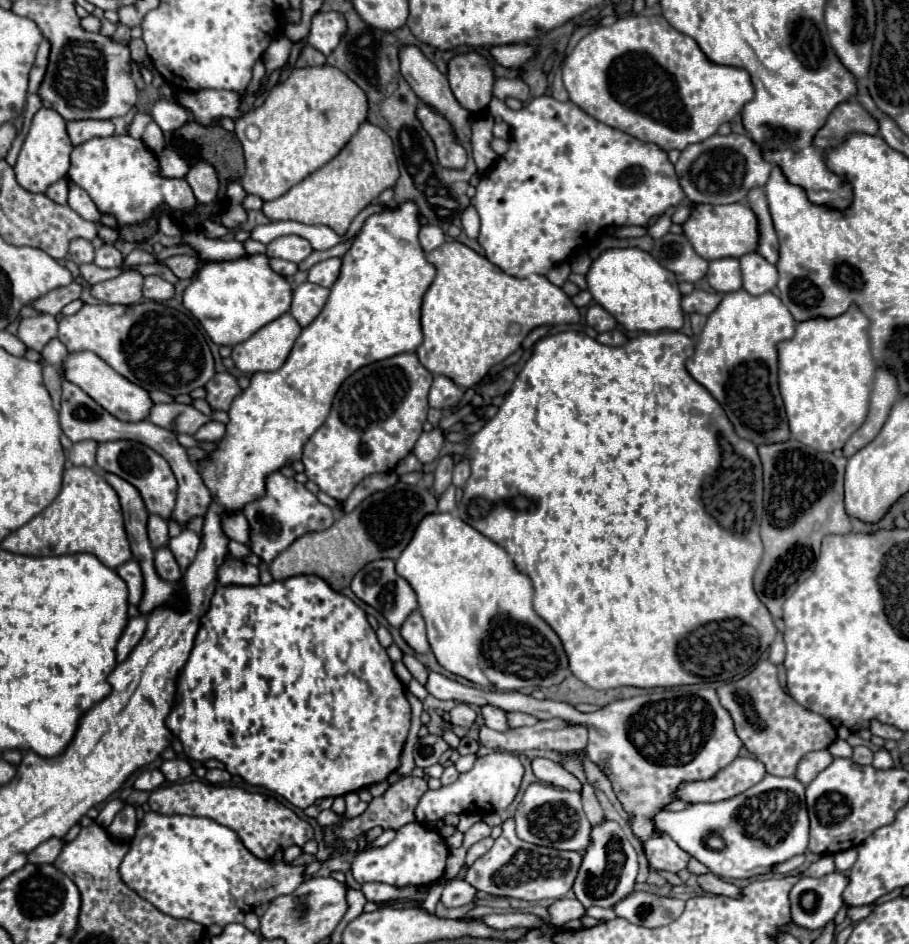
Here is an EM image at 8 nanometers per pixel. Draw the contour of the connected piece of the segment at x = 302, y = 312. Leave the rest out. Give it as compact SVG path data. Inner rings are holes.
M310 281L302 283L294 291L294 297L292 297L292 307L290 307L292 317L302 327L310 325L316 319L316 315L320 313L320 309L324 307L324 303L328 299L328 293L330 293L330 289L326 289L322 285L314 285Z

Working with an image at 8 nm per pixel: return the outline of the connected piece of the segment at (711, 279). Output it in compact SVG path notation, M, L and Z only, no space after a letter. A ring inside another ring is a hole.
M722 257L716 261L710 261L710 269L706 273L708 283L718 293L730 293L742 287L742 275L740 265L736 257Z

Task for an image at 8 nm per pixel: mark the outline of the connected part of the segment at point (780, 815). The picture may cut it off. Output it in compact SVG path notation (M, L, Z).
M766 775L760 783L752 785L752 789L746 789L728 801L696 803L678 813L660 809L652 821L656 829L668 833L680 849L722 879L750 879L764 875L778 863L806 853L808 849L810 821L804 801L804 785L796 777Z

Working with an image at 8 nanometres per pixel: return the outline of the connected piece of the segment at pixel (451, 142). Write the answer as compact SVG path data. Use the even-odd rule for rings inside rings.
M430 105L418 107L418 119L434 139L440 165L448 169L462 169L466 165L466 151L462 145L456 143L456 135L450 123L440 113L436 113Z

